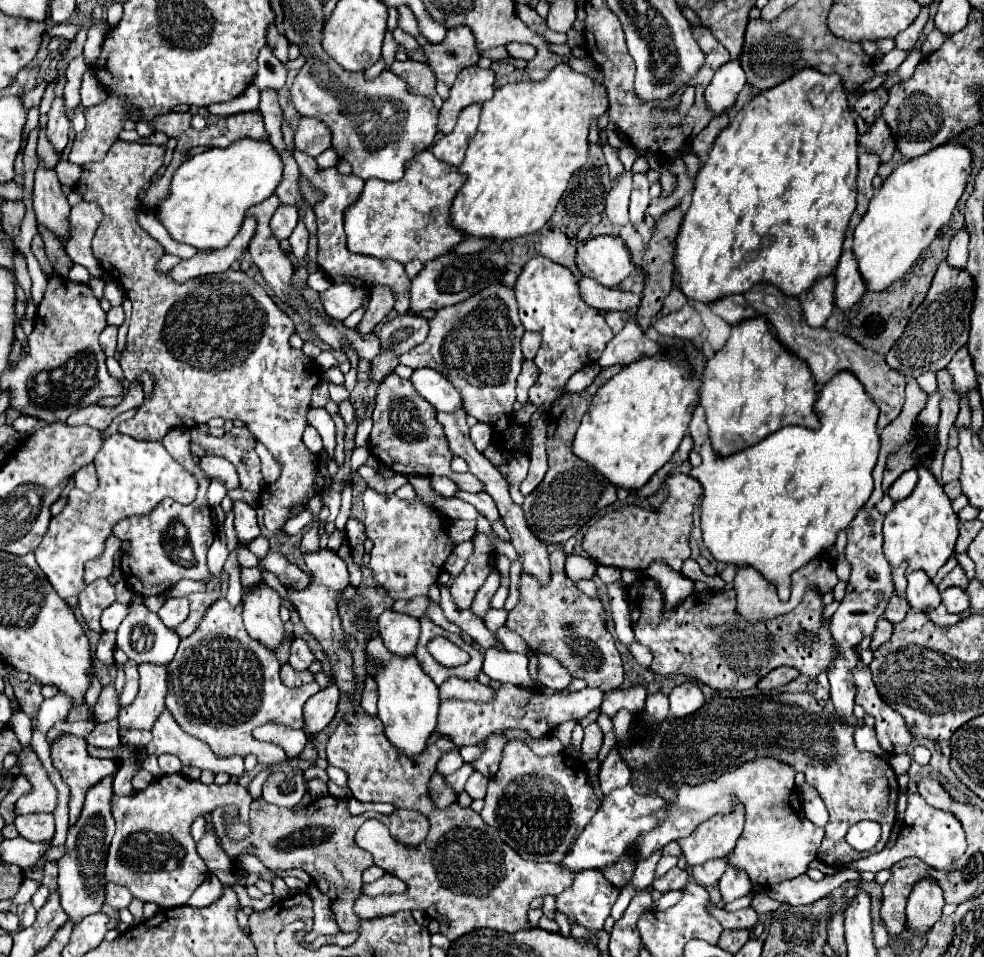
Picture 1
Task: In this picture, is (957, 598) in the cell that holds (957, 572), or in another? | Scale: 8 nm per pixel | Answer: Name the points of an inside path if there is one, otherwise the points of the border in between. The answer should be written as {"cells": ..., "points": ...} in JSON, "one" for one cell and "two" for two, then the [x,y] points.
{"cells":"two","points":[[940,593],[943,593],[946,589],[952,587],[967,589]]}

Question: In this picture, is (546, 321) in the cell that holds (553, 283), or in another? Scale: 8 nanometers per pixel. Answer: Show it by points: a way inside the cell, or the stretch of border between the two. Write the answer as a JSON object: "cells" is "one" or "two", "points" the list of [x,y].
{"cells":"one","points":[[548,318]]}

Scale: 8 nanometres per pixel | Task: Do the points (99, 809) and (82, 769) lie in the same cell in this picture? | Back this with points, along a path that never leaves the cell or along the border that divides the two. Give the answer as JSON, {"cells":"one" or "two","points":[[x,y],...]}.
{"cells":"two","points":[[70,827],[77,823],[83,811],[87,792],[106,777],[113,777]]}

